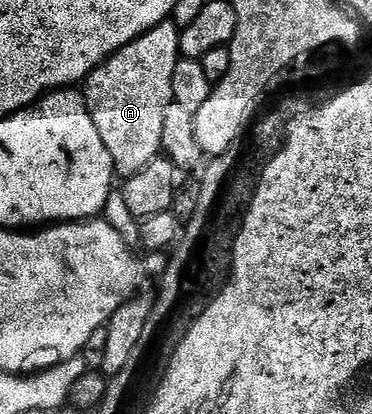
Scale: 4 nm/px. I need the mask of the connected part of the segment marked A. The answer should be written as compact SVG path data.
M172 20L150 28L117 54L111 54L86 79L86 101L94 128L98 128L98 136L102 136L102 144L110 152L113 171L121 179L142 172L161 153L166 112L173 103L174 68L182 57L180 31Z

